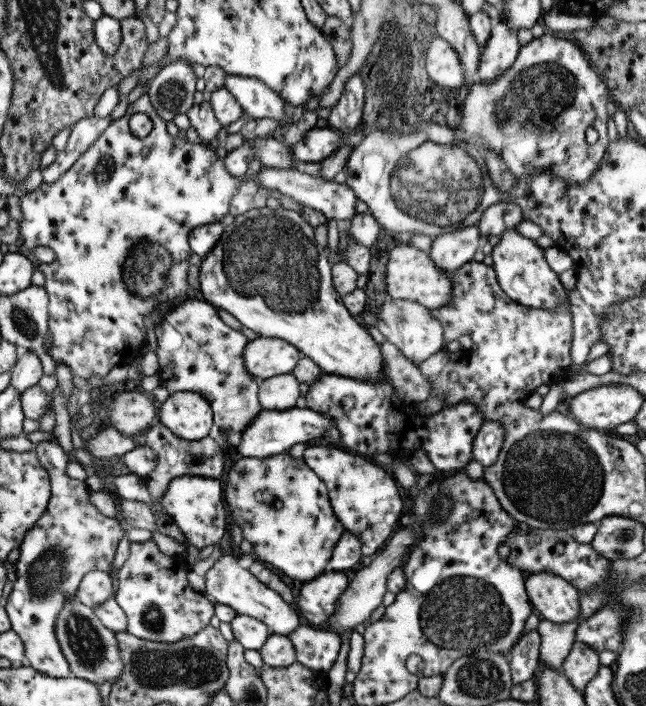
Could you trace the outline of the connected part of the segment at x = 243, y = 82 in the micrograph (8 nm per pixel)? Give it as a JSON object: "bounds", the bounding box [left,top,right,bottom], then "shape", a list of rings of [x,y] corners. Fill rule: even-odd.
{"bounds":[223,75,286,124],"shape":[[[227,75],[223,87],[240,104],[249,118],[273,118],[284,124],[281,121],[286,102],[263,82],[255,78]]]}

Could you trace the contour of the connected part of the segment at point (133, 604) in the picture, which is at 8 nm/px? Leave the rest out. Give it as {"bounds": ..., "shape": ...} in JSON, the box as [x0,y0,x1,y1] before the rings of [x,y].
{"bounds":[112,539,214,643],"shape":[[[151,539],[129,542],[129,556],[118,571],[118,584],[112,596],[126,616],[126,631],[143,640],[173,643],[193,636],[208,625],[214,605],[203,592],[187,585],[187,565],[179,558],[165,556]]]}

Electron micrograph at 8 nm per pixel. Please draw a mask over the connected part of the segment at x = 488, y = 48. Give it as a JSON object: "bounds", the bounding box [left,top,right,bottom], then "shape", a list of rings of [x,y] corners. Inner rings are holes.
{"bounds":[477,22,519,82],"shape":[[[502,22],[490,27],[490,37],[480,51],[477,74],[480,82],[490,82],[503,75],[515,61],[519,50],[515,31]]]}

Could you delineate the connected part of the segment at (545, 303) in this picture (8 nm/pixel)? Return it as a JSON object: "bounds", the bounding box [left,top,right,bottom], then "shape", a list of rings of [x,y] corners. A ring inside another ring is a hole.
{"bounds":[490,228,568,310],"shape":[[[512,228],[504,230],[499,243],[490,252],[496,281],[507,298],[527,308],[554,310],[560,304],[568,304],[568,293],[559,283],[544,259],[544,249],[534,243],[534,239],[517,234]]]}

